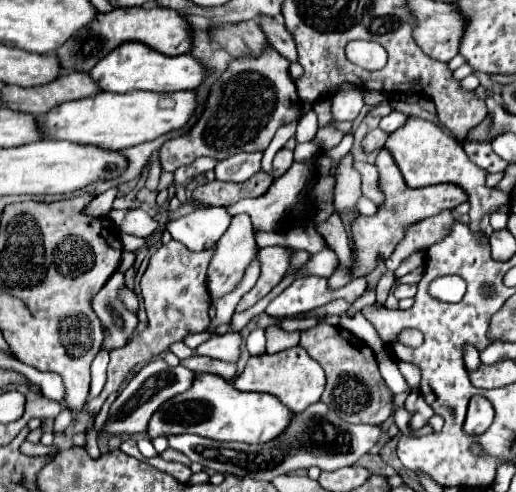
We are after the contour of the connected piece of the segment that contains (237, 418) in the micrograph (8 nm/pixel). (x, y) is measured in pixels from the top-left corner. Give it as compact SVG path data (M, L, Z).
M195 374L195 380L187 392L167 400L167 404L151 416L147 434L151 440L173 434L197 434L221 442L237 440L245 444L263 444L277 438L291 422L291 416L291 410L287 410L271 394L241 392L217 374Z

